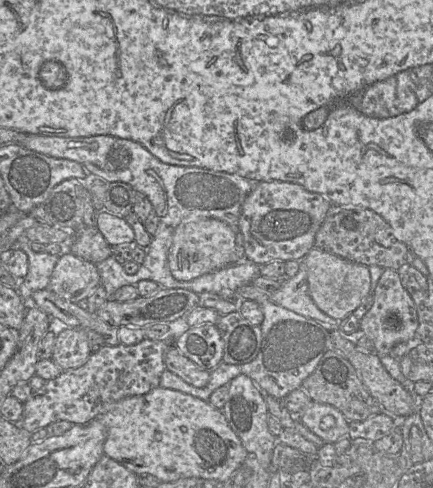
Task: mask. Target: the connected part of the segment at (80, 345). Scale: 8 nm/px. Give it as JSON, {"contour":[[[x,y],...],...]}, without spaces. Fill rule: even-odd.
{"contour":[[[67,327],[51,331],[56,333],[51,360],[63,371],[81,367],[92,355],[86,330]]]}

